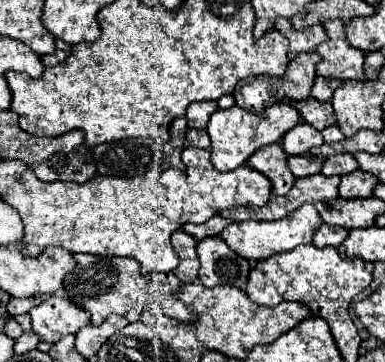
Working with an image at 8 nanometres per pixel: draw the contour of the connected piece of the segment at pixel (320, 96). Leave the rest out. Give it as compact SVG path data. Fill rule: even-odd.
M318 77L314 81L314 87L312 87L312 97L318 99L318 101L330 101L332 99L332 93L340 87L342 83L336 81L336 79L326 79L326 77Z

